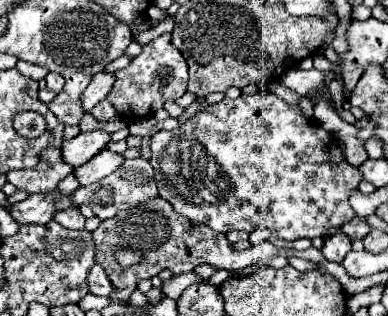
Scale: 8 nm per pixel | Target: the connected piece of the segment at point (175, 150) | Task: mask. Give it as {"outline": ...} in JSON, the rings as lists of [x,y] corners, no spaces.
{"outline":[[[256,91],[252,95],[242,93],[238,99],[224,97],[218,105],[196,113],[178,129],[158,131],[150,139],[150,163],[156,171],[158,193],[190,221],[208,225],[216,233],[232,229],[250,233],[256,227],[266,227],[286,241],[302,237],[314,239],[324,237],[328,229],[356,217],[348,205],[348,193],[358,187],[362,175],[356,167],[346,163],[338,147],[340,143],[332,139],[334,135],[324,131],[316,121],[306,119],[296,105],[288,105],[274,93]]]}

